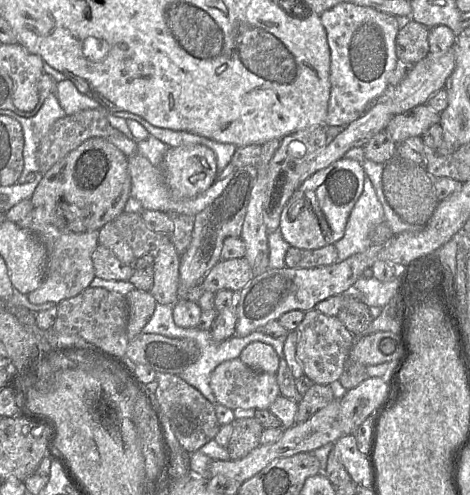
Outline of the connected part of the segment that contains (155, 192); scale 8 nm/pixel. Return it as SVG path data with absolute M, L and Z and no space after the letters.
M137 149L136 155L128 157L127 162L128 172L131 177L131 197L141 203L143 210L181 213L195 216L223 192L233 177L233 173L226 172L226 177L221 180L215 180L214 183L205 190L205 194L198 194L196 197L180 199L173 196L168 184L165 184L159 171L140 153L140 149Z

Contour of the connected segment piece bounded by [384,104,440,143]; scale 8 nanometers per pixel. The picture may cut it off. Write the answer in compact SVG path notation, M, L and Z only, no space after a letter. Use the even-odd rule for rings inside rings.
M420 104L403 113L395 115L384 131L396 143L407 138L422 136L432 125L440 122L440 113L427 104Z

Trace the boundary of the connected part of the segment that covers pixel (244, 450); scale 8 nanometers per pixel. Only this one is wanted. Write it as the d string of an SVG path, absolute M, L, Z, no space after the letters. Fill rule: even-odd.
M256 418L235 419L227 450L231 460L238 460L260 446L264 427Z

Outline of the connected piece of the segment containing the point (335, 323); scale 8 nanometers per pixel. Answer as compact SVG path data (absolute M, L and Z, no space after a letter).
M315 309L305 312L297 328L297 359L304 374L315 384L329 385L339 380L354 344L354 335L350 333L336 316L327 316Z

